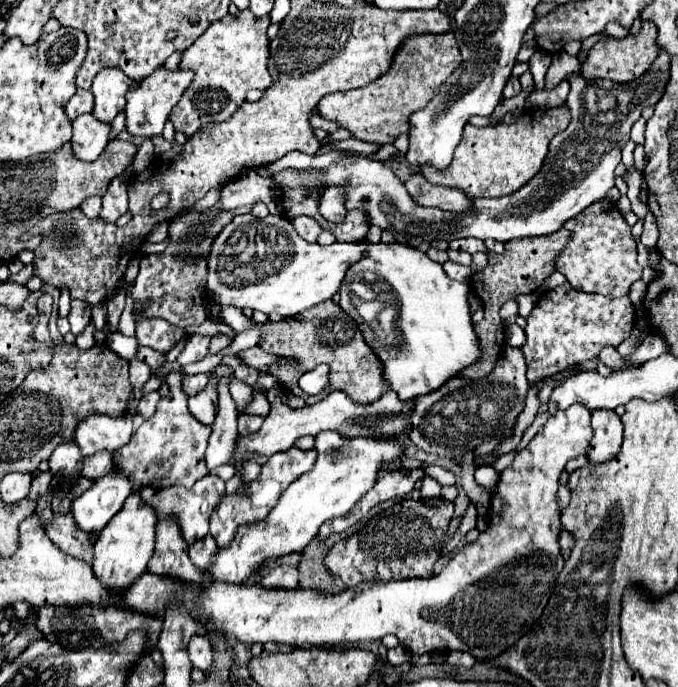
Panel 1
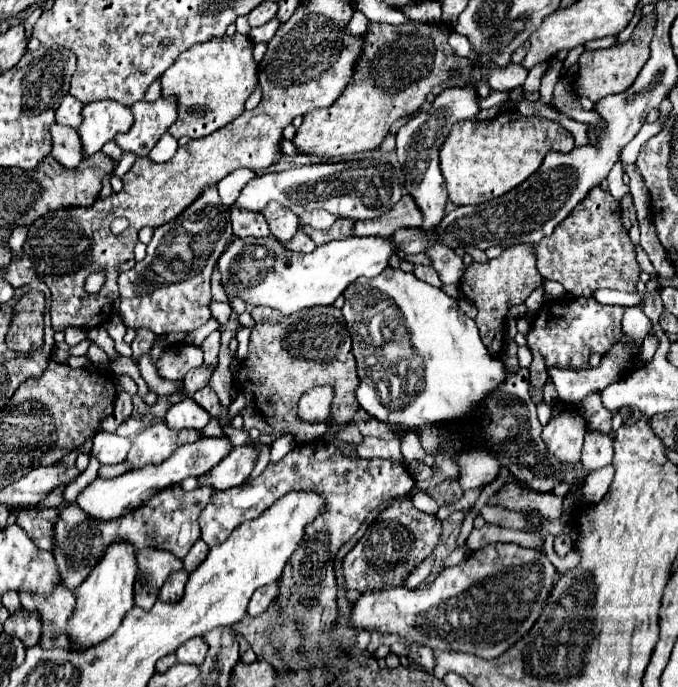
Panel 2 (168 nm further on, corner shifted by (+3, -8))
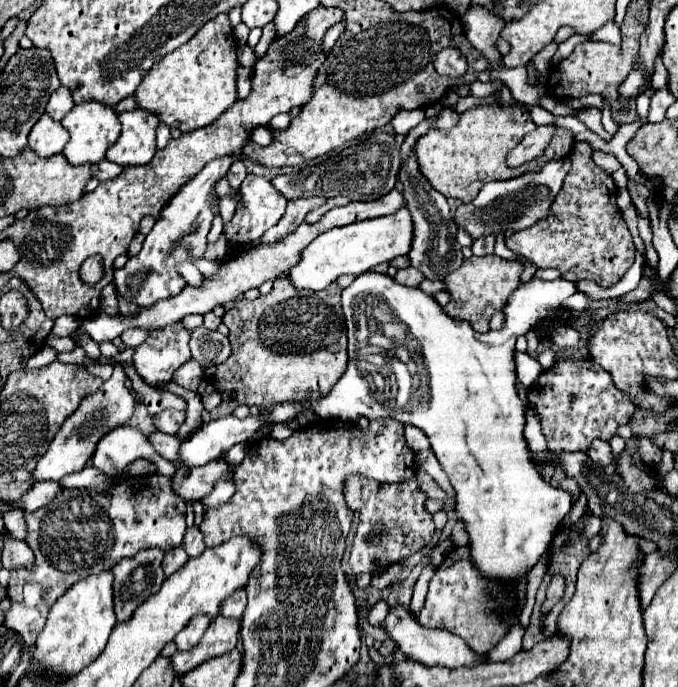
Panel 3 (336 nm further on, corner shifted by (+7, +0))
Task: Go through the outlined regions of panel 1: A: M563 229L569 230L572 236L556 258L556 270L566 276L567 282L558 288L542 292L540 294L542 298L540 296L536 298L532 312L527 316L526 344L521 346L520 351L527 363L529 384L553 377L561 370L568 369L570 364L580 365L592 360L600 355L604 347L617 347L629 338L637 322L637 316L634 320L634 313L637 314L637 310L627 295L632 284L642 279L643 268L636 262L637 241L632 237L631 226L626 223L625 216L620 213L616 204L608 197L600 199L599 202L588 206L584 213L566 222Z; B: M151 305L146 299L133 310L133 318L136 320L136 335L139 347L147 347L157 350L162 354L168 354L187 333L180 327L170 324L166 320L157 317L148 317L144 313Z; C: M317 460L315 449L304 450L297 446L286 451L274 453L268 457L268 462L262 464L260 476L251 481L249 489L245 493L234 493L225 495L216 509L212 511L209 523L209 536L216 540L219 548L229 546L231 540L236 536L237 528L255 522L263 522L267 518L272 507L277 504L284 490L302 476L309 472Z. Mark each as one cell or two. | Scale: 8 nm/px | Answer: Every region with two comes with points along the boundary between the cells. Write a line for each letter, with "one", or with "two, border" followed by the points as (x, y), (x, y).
A: two, border (567, 280), (575, 289), (582, 291), (602, 293), (611, 298), (621, 295), (626, 296)
B: one
C: one

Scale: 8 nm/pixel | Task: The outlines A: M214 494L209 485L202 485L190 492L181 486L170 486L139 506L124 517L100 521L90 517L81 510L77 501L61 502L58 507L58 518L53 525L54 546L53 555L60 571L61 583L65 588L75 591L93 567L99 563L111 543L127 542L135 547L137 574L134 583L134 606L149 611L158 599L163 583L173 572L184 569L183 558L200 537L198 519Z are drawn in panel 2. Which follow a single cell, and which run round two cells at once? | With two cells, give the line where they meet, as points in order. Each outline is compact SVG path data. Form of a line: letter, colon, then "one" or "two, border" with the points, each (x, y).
A: two, border (136, 553), (141, 548), (157, 547), (173, 553), (182, 560)

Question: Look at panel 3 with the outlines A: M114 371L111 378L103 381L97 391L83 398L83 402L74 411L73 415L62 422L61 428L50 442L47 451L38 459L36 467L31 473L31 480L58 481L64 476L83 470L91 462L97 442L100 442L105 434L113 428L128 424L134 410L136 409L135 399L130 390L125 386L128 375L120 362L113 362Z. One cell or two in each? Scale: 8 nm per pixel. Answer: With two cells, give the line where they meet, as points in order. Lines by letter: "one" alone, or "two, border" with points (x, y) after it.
A: one

